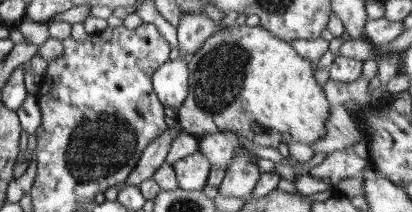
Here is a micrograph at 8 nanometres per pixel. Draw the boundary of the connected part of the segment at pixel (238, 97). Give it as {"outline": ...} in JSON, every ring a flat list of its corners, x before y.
{"outline":[[261,25,227,26,216,31,188,58,187,66,190,88,185,101,177,108,178,123,148,144,140,160,124,180,123,186,139,186,141,182,152,179,156,170,165,162,173,140,180,133,199,136,215,132,232,132,254,144,276,149,279,144,312,144,325,133,325,122,333,104,315,80,314,64,302,58,289,42,274,36]]}

